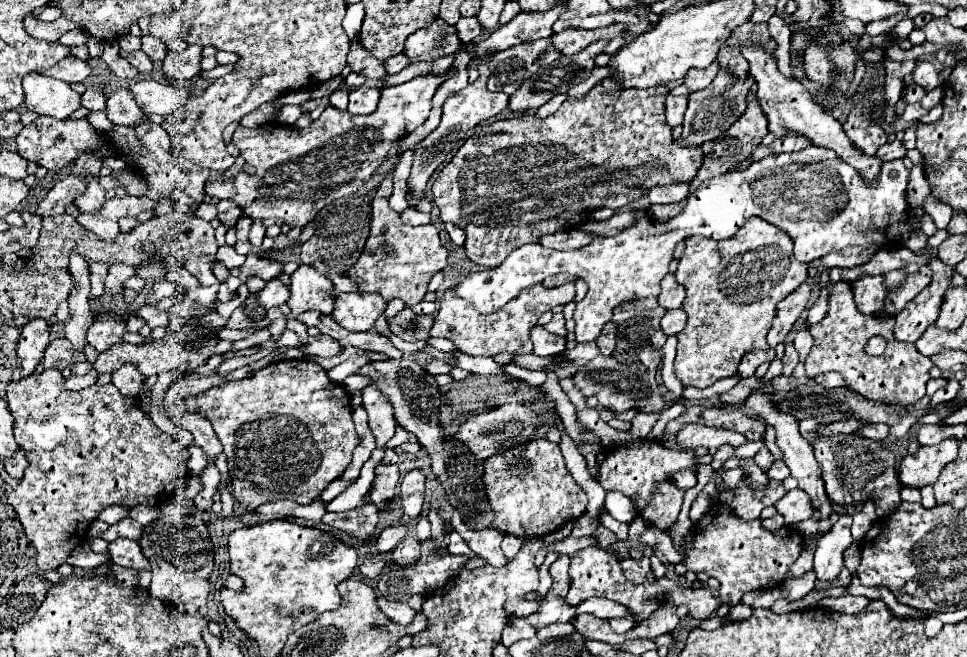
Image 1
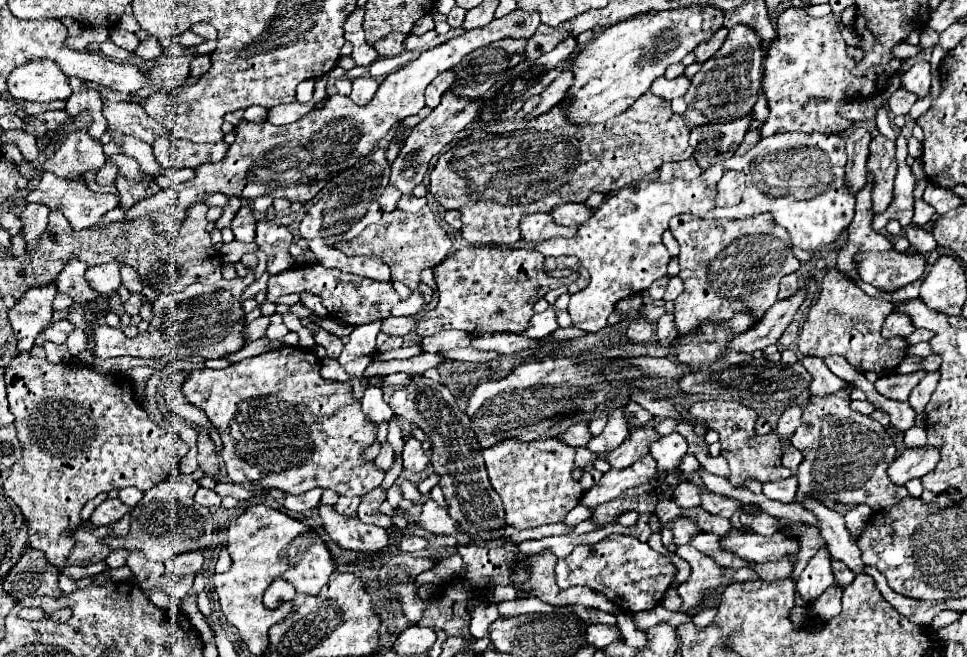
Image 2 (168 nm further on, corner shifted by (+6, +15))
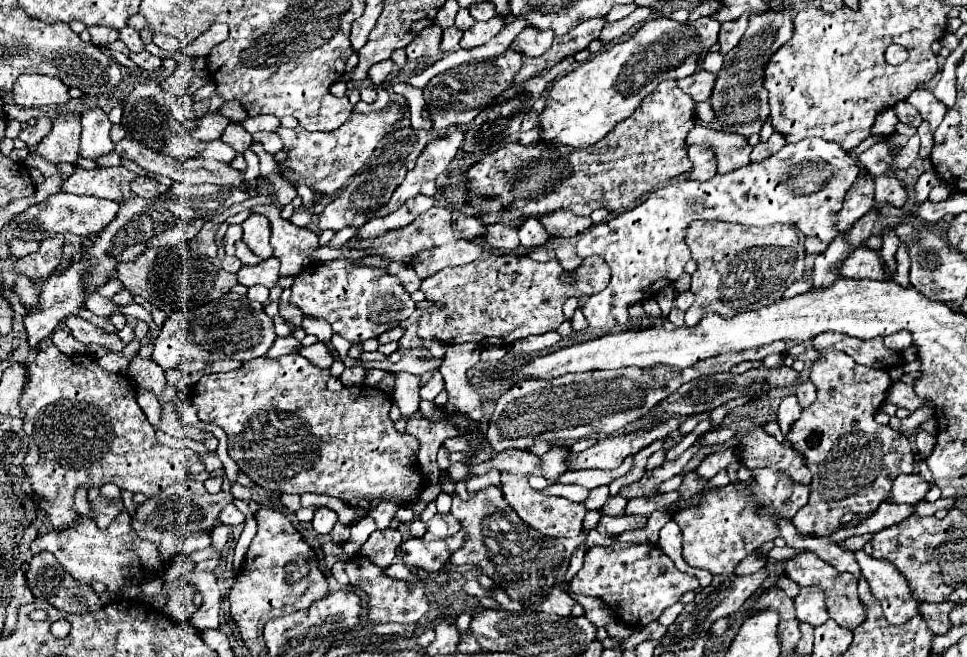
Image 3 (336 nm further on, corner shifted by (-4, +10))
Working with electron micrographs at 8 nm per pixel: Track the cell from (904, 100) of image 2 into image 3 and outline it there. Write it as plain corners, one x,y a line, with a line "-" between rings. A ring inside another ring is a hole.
901,101
895,105
895,113
899,117
901,123
911,125
911,127
919,127
919,123
923,121
921,115
917,113
917,109
913,109
913,105
909,105
909,101

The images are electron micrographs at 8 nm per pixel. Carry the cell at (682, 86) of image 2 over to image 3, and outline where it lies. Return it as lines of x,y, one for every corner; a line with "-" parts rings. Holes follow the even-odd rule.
697,71
679,81
679,87
693,99
693,101
707,101
715,85
715,75
707,71

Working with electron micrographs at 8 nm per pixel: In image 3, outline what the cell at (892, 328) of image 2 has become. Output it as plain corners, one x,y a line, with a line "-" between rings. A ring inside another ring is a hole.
901,331
901,333
895,333
895,335
889,335
889,337
885,337
885,345
887,345
889,349
897,351
897,353
901,353
901,351
909,349
909,347
911,347
911,343
913,343
913,337
911,337
909,333
905,333
905,331

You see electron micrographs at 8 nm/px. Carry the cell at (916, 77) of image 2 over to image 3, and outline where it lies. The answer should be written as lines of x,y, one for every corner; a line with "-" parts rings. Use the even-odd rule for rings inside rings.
919,87
919,89
915,89
915,91
909,95
907,101
921,113
921,117
923,117
925,121
929,121
930,129
934,132
937,129
937,125
941,123
947,107
945,107
939,99
935,99
935,95
933,95
933,91
931,91
929,87

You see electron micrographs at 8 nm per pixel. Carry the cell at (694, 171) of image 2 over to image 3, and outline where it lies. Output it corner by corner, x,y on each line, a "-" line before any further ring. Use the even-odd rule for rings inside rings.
691,145
689,147
689,159
693,161
693,169
689,173
689,179
699,179
699,181
709,181
717,173
717,163
713,153
707,147
701,145

